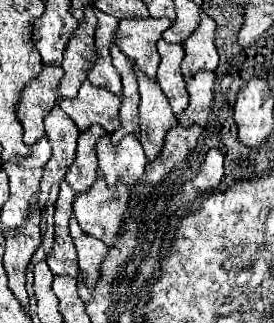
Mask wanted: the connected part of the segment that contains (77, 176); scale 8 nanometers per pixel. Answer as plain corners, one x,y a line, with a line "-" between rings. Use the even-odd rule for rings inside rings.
91,126
87,132
79,134
77,158
69,166
65,176
65,180
77,194
87,192
97,178
97,140
105,134
107,132
101,126

